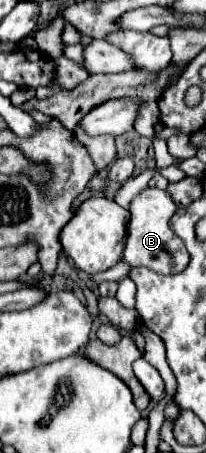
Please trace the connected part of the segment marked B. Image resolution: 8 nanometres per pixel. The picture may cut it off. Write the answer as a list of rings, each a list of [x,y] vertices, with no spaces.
[[[144,189],[138,197],[130,203],[130,221],[128,221],[128,241],[124,249],[124,261],[132,267],[152,267],[164,275],[172,275],[176,271],[184,271],[188,265],[188,251],[180,239],[176,239],[174,231],[170,229],[168,221],[176,213],[176,203],[172,201],[170,193],[164,189]]]

